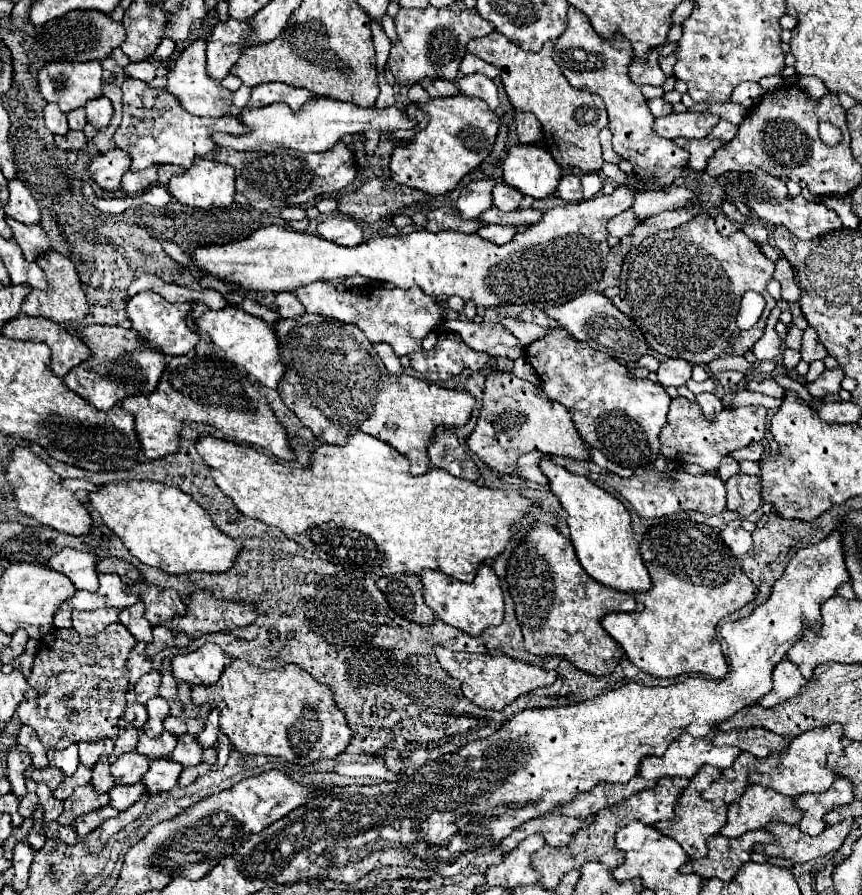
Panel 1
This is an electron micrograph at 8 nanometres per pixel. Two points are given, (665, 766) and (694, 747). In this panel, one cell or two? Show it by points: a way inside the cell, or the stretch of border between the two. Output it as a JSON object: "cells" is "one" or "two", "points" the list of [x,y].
{"cells":"one","points":[[667,763]]}

